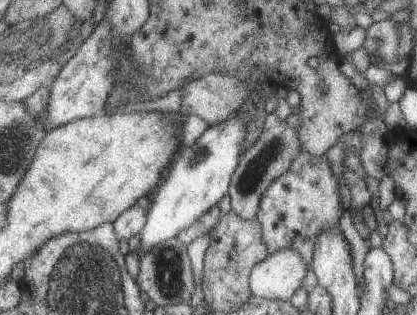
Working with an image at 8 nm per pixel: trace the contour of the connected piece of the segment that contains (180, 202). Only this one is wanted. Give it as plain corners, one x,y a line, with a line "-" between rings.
235,115
210,125
191,147
181,146
177,160
173,159
168,166
169,174
163,184
151,194
145,224
138,232
140,245
135,252
138,258
160,242
175,237
181,229
187,228
203,212
228,194
231,175
244,150
242,145
246,137
245,126

